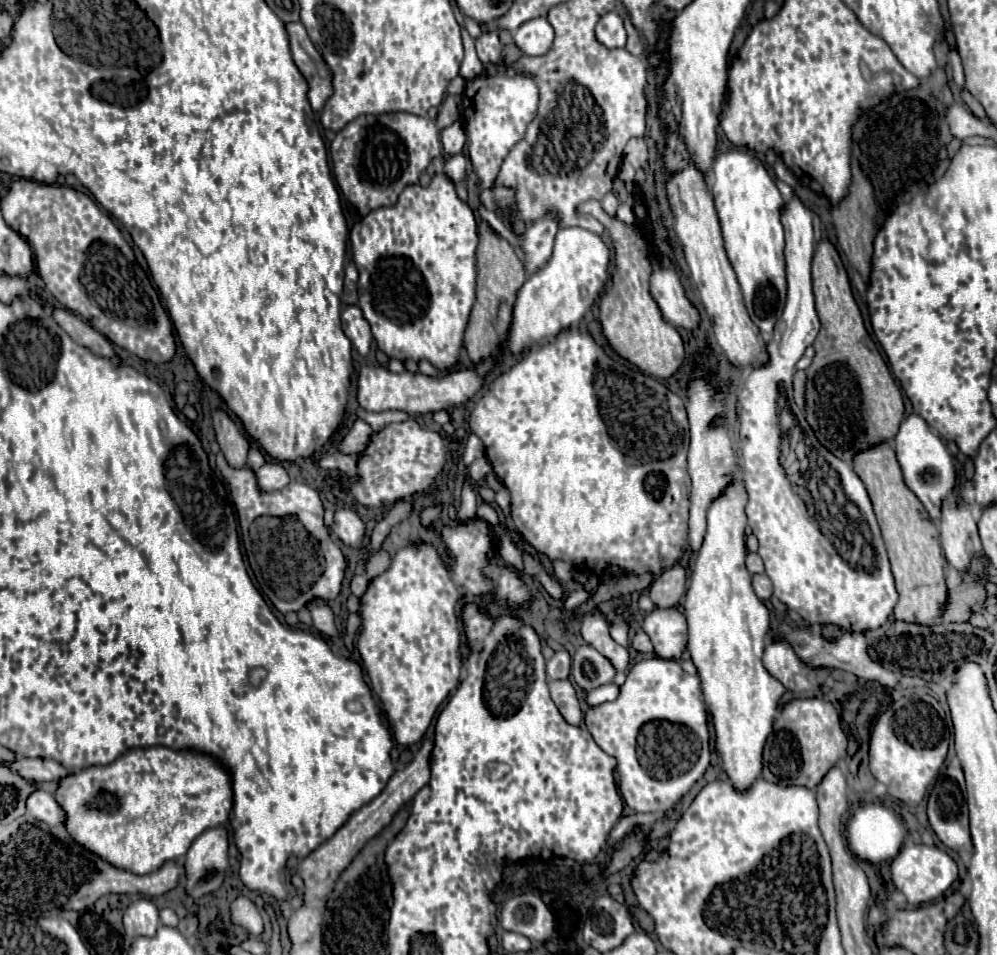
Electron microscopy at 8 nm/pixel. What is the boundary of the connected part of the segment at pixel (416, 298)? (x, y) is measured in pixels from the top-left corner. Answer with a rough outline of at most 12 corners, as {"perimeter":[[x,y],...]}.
{"perimeter":[[439,173],[351,229],[389,357],[461,363],[477,223]]}

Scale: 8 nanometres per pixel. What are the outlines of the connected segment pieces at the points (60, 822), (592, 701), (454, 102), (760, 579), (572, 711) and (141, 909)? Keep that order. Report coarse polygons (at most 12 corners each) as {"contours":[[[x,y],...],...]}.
{"contours":[[[35,791],[27,809],[39,821],[65,827],[67,815],[53,795]],[[607,683],[587,691],[587,705],[597,707],[615,701],[619,687]],[[447,95],[439,107],[437,127],[445,129],[459,117],[459,97]],[[753,575],[753,589],[761,601],[773,595],[767,575]],[[569,679],[549,681],[551,699],[569,725],[583,719]],[[149,899],[127,907],[123,925],[131,937],[153,935],[159,909]]]}

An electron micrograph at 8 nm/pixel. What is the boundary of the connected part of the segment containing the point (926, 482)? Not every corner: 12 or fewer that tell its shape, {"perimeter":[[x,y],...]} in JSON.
{"perimeter":[[909,415],[893,447],[929,517],[955,487],[945,443]]}

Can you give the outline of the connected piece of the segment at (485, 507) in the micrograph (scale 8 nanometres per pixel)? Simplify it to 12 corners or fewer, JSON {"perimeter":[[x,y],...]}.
{"perimeter":[[485,502],[478,506],[476,516],[490,525],[499,523],[496,510]]}

